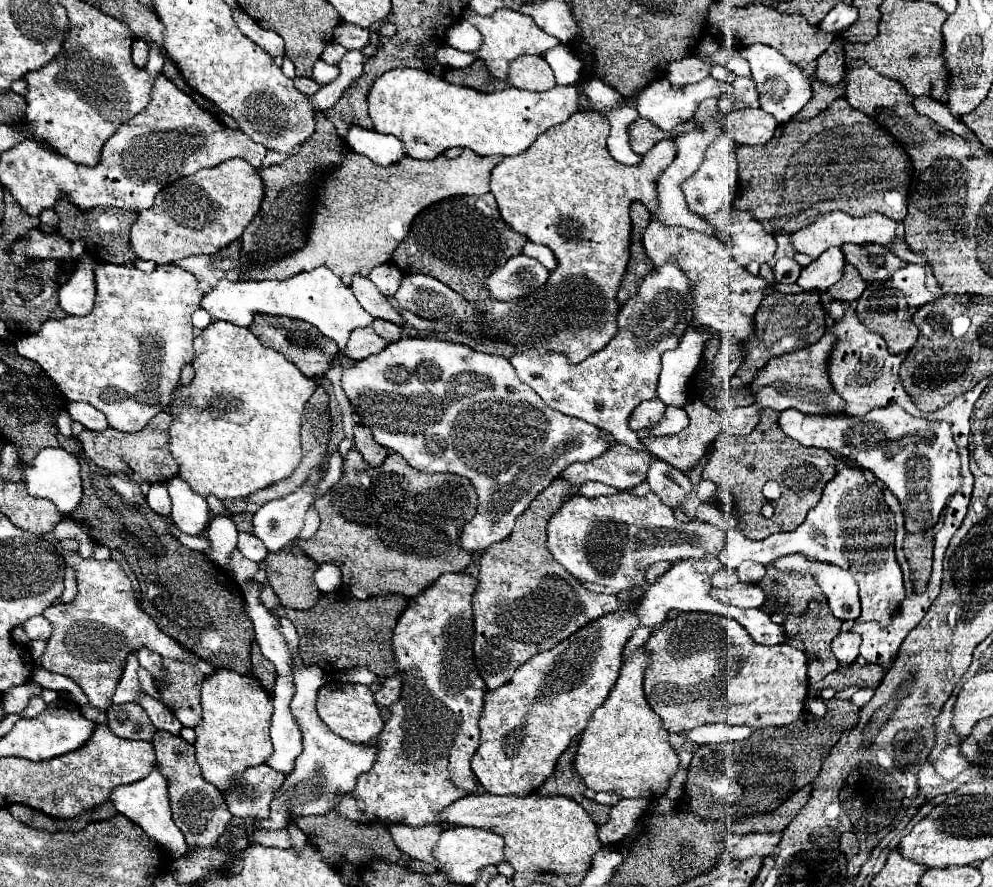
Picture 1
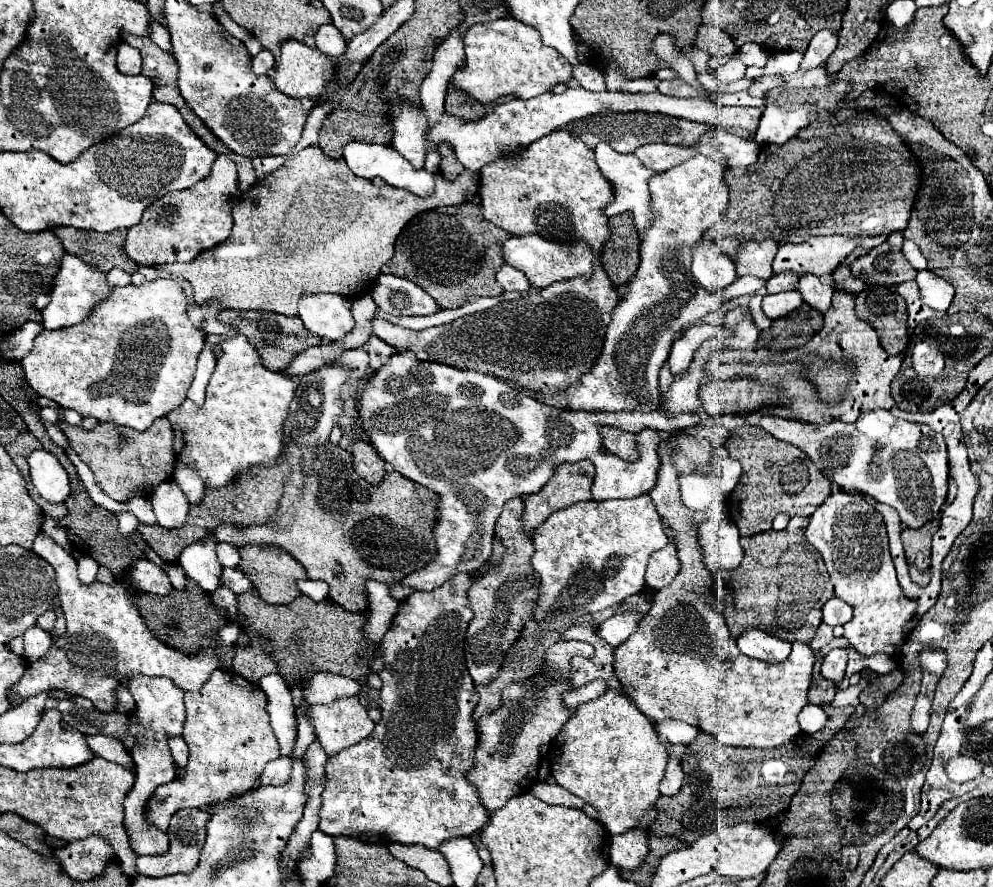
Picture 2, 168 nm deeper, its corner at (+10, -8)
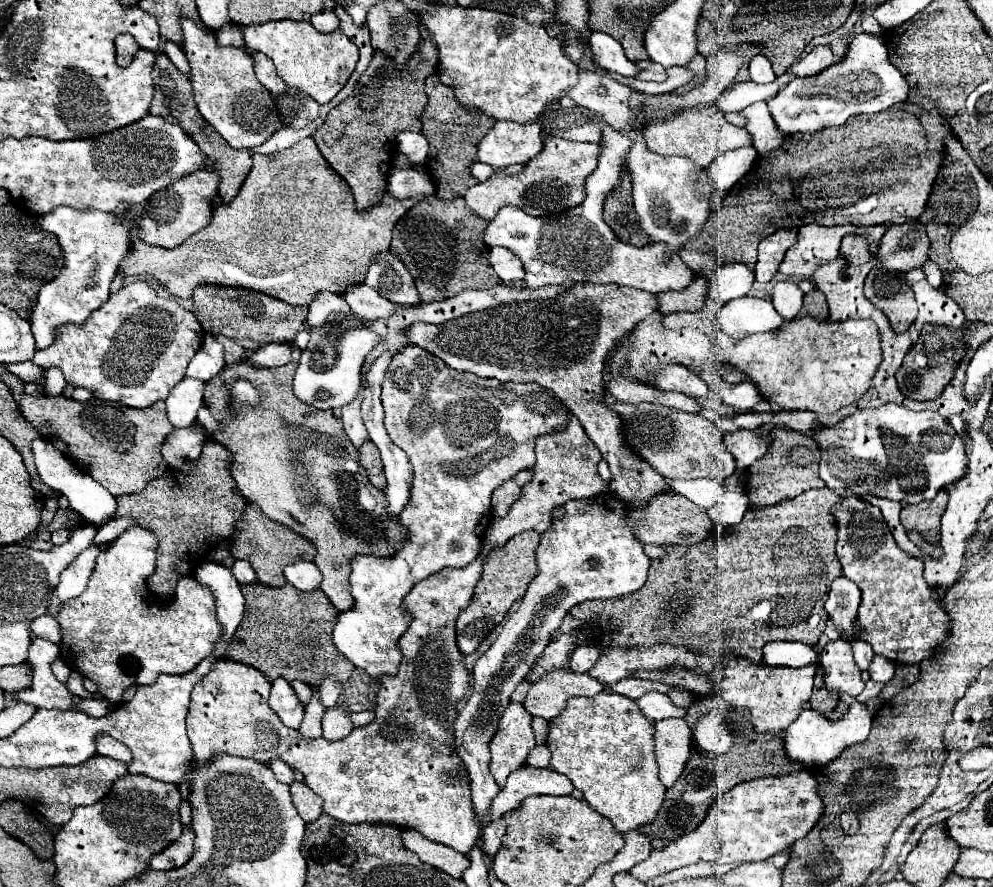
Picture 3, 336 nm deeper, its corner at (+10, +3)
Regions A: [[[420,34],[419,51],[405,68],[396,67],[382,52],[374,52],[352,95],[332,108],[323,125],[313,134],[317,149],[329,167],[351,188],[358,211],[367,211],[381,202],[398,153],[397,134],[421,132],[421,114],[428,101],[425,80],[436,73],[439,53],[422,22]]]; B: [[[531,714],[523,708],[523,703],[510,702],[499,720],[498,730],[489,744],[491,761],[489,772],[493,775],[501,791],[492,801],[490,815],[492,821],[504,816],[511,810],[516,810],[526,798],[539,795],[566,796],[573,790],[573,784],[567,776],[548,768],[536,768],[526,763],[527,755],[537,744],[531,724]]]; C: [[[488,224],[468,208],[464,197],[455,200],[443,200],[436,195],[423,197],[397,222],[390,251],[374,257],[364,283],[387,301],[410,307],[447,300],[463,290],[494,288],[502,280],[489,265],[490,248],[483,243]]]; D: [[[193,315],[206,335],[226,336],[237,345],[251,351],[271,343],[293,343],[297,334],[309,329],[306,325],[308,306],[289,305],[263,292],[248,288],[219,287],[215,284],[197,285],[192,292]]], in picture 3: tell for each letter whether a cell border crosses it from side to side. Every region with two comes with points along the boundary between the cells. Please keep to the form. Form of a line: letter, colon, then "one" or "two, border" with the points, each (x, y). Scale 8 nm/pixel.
A: one
B: two, border (525, 764), (514, 770), (501, 786)
C: two, border (390, 251), (392, 250), (402, 259), (402, 262), (413, 278), (421, 303)
D: one

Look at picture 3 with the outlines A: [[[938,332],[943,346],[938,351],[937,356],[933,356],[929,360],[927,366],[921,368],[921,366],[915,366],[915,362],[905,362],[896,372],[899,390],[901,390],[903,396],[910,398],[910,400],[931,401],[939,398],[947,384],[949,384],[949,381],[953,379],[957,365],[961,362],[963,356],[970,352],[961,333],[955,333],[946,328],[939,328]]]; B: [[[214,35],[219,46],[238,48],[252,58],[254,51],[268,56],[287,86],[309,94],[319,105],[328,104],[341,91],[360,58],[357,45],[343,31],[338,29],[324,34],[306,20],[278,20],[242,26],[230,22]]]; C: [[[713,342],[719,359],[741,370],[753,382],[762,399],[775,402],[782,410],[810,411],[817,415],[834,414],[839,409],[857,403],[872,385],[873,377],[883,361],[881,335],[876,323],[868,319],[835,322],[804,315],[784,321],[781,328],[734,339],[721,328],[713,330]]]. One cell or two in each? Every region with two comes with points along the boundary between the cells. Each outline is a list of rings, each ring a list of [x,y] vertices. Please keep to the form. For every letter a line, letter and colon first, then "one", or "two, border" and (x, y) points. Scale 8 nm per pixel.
A: one
B: two, border (241, 26), (240, 29), (245, 44), (254, 50)
C: one

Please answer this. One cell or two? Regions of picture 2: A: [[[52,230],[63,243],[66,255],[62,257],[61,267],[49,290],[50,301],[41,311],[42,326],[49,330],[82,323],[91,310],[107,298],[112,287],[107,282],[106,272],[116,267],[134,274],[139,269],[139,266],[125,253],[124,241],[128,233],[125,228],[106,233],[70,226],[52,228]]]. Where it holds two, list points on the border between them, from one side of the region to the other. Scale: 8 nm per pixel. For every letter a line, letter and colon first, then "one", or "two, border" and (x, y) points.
A: two, border (66, 254), (74, 254), (105, 272)

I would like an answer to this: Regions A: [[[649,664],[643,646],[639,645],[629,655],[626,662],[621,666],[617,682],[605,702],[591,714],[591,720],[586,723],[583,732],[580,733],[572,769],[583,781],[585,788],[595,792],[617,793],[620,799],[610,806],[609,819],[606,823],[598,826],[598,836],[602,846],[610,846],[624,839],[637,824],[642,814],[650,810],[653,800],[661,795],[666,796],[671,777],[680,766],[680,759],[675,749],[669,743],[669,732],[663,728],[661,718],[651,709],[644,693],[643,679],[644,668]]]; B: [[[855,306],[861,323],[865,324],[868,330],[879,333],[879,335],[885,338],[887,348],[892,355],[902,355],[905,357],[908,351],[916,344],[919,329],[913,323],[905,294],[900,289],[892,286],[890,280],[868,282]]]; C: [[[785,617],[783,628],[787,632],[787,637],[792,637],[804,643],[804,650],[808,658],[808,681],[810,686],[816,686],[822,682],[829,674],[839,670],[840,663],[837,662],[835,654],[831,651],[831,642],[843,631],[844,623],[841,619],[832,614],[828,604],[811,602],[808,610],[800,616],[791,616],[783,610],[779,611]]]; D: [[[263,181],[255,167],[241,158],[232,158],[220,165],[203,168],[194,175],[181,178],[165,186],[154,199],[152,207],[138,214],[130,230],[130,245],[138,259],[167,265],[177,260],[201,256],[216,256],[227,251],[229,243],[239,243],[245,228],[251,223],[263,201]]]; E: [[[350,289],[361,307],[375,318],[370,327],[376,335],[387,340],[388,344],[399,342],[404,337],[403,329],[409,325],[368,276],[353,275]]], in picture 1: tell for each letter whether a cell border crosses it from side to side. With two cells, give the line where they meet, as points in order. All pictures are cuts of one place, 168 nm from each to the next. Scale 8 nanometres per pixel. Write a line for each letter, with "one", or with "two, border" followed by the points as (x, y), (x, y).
A: two, border (622, 798), (641, 797), (652, 801)
B: one
C: one
D: one
E: two, border (375, 318), (383, 318), (394, 322), (402, 329)

